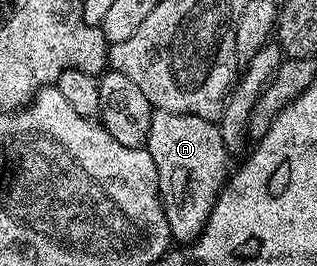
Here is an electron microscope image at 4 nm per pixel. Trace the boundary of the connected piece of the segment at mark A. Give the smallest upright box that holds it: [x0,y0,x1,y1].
[144,110,228,244]

